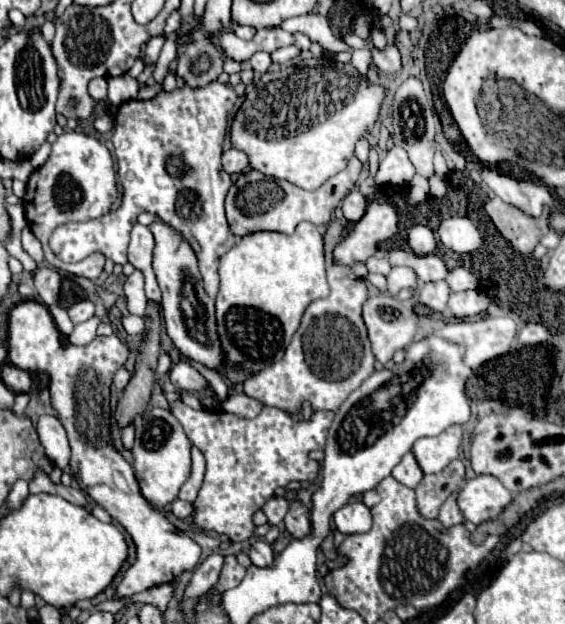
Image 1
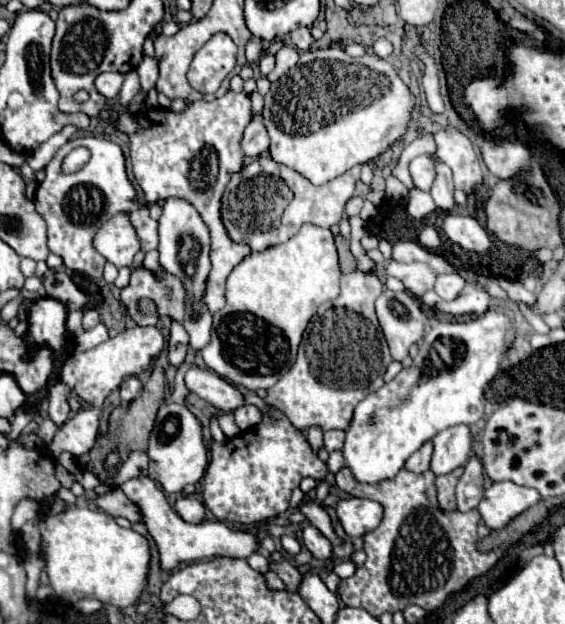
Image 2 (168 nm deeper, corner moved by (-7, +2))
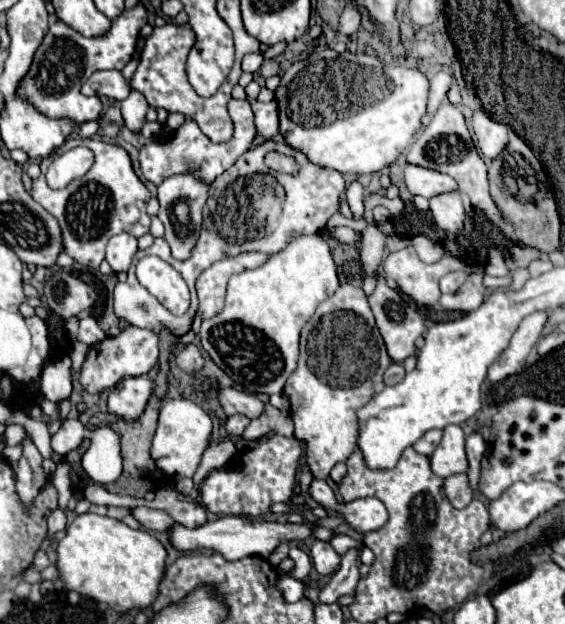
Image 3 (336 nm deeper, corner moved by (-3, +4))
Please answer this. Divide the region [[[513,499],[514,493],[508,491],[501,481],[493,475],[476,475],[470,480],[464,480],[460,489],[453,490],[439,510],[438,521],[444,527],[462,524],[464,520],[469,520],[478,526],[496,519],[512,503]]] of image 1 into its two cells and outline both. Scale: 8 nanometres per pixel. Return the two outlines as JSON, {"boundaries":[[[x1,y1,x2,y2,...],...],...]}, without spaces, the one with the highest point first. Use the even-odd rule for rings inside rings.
{"boundaries":[[[476,475,464,480,459,490,459,510,464,520,476,526,496,519,514,499,514,493,508,491,493,475]],[[453,490,453,493,449,495,449,498,445,500,443,506,439,510,438,521,443,524,444,527,451,527,452,525,462,524,464,521,463,515,458,507,458,494,460,490]]]}

